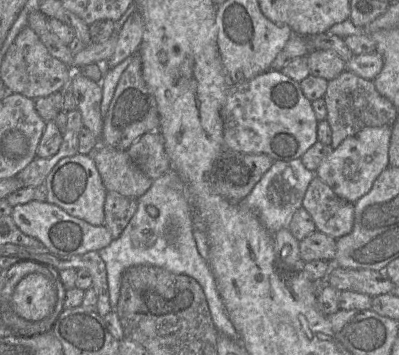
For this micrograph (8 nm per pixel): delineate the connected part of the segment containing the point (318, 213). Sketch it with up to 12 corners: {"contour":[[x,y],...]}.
{"contour":[[316,176],[302,207],[334,239],[352,230],[353,203]]}

